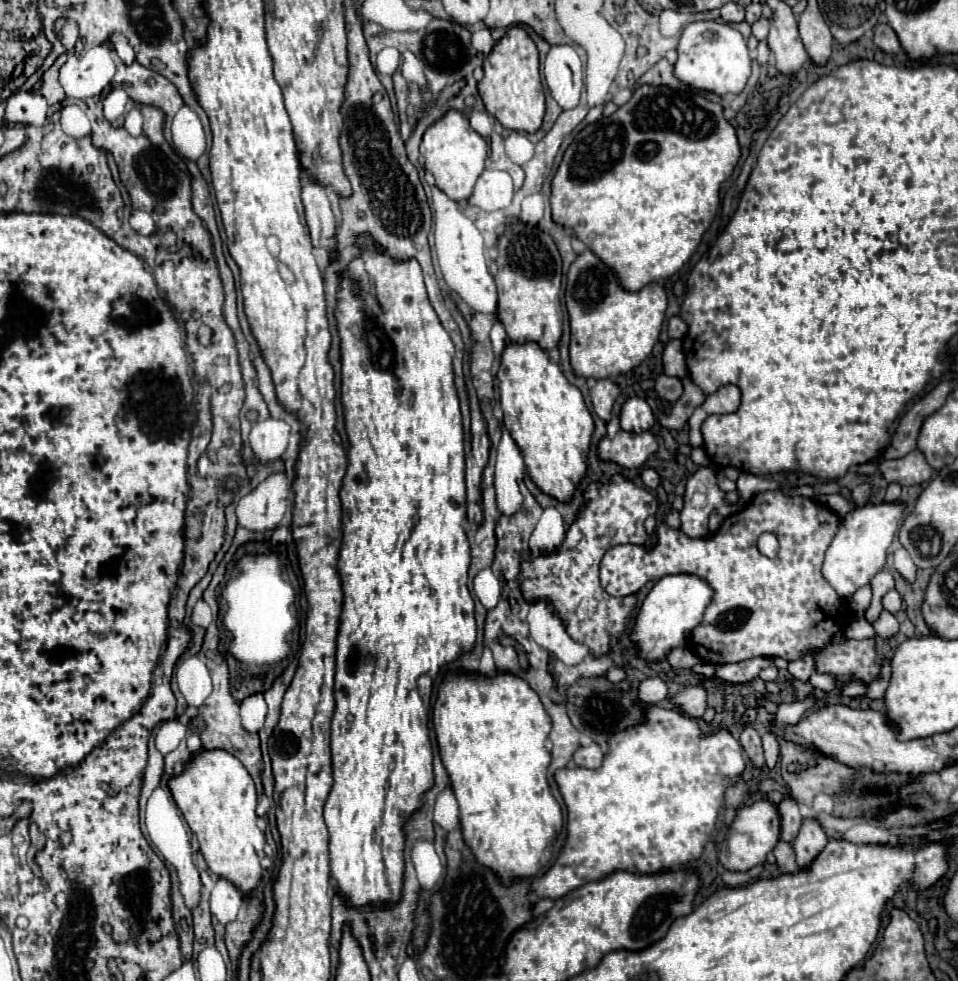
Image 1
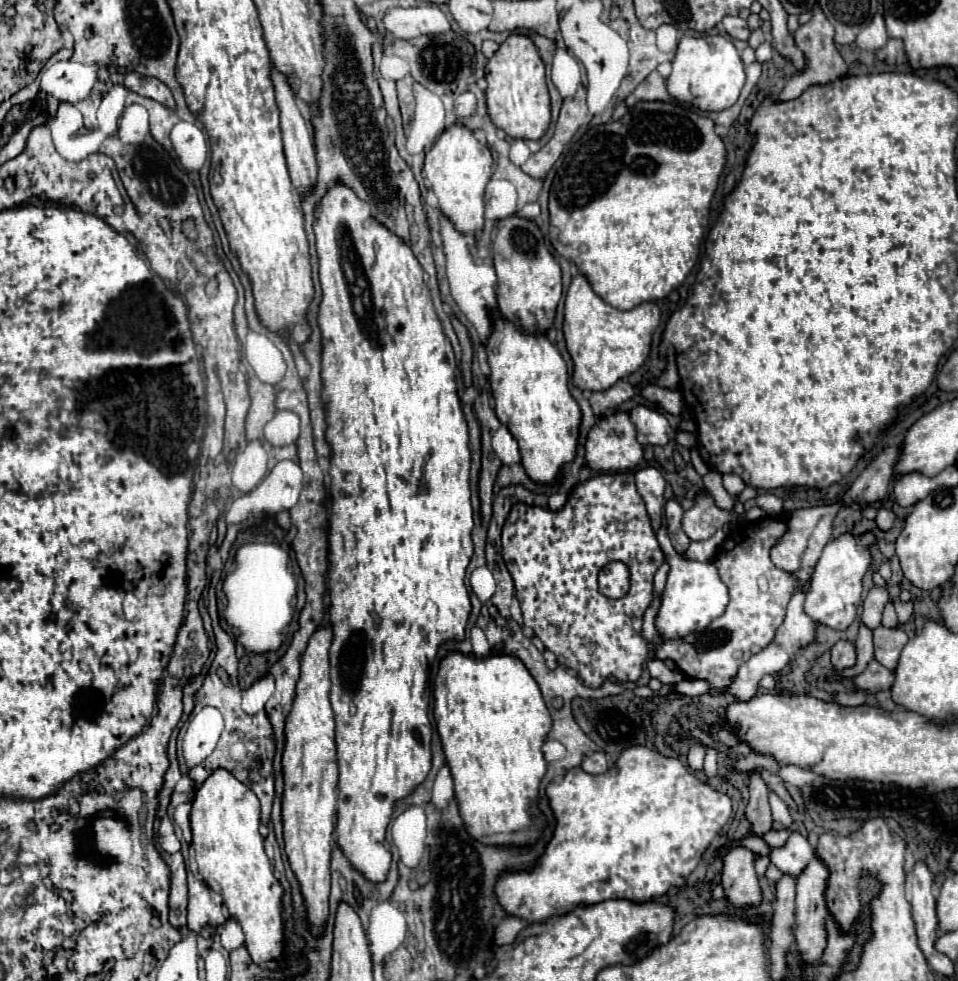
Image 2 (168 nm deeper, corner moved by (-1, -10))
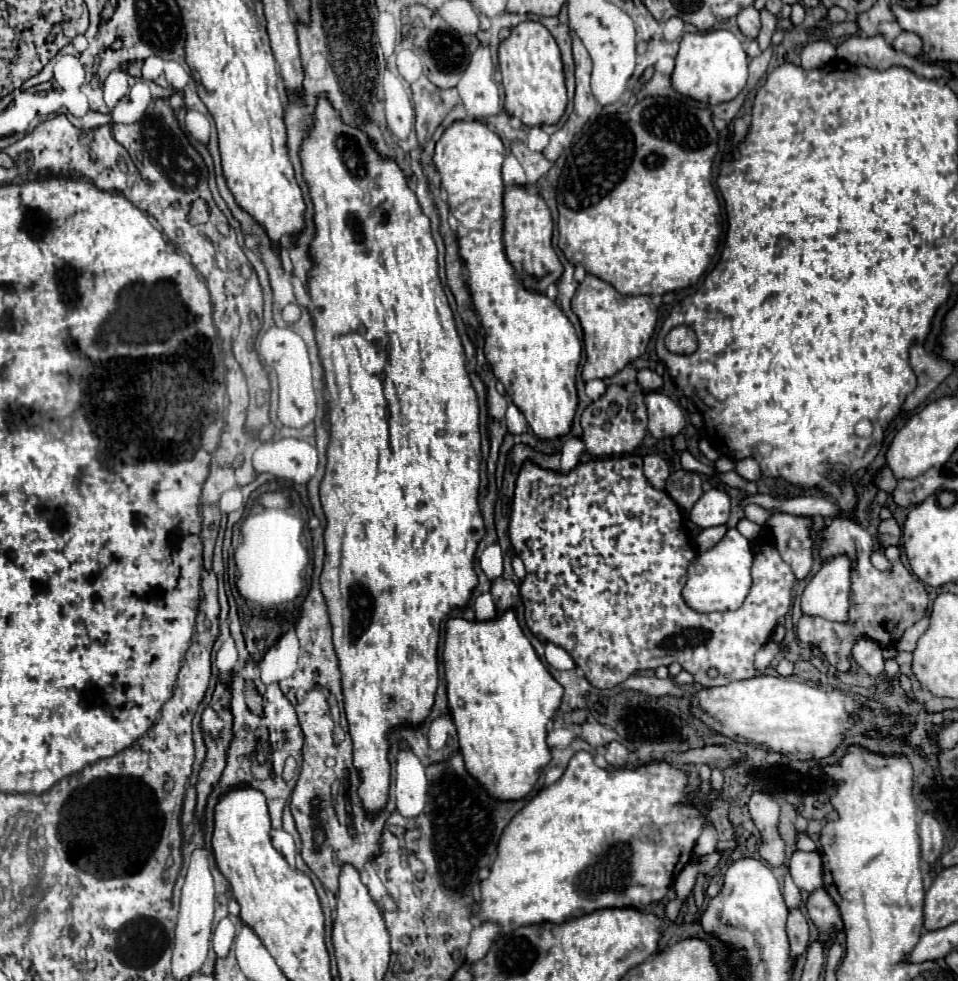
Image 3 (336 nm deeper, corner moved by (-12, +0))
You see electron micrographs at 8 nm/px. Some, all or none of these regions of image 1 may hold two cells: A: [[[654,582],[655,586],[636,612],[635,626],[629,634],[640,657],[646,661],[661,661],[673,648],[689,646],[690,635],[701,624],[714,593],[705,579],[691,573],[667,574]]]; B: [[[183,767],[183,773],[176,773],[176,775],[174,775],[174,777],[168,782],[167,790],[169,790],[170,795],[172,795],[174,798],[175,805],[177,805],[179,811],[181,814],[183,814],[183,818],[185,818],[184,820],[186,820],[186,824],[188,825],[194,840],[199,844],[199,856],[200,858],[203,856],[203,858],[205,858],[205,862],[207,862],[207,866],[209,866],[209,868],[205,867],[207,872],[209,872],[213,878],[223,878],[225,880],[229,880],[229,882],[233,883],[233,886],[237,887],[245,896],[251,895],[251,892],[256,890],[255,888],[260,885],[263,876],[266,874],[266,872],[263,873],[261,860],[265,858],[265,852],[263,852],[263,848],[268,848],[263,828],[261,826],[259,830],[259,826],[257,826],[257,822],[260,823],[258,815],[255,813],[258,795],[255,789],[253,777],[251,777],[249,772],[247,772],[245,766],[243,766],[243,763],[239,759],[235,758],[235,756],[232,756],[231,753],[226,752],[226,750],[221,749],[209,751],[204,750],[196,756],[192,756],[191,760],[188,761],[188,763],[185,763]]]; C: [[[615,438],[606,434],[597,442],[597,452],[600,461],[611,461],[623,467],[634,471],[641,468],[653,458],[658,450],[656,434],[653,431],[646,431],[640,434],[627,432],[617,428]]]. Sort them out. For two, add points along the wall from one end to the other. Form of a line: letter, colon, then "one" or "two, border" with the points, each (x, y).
A: one
B: one
C: one

